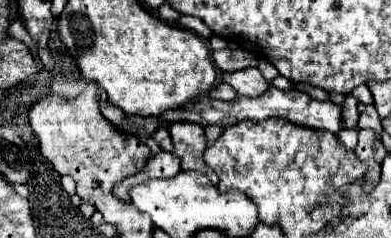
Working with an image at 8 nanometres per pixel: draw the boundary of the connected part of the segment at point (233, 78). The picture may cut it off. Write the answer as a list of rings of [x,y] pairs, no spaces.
[[[243,68],[233,74],[223,74],[221,80],[231,84],[237,90],[237,94],[241,94],[241,96],[259,96],[267,88],[273,86],[269,80],[263,78],[259,68]]]

